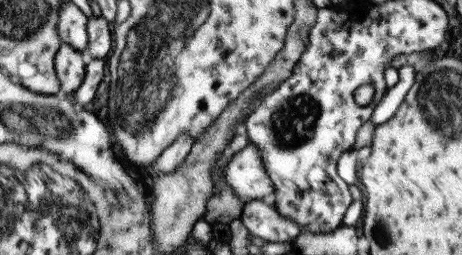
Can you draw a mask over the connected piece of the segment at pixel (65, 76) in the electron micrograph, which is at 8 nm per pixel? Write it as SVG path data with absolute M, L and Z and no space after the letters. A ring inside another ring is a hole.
M66 43L58 45L54 53L53 70L59 83L59 90L70 95L80 86L85 72L85 63L85 57L78 49Z

